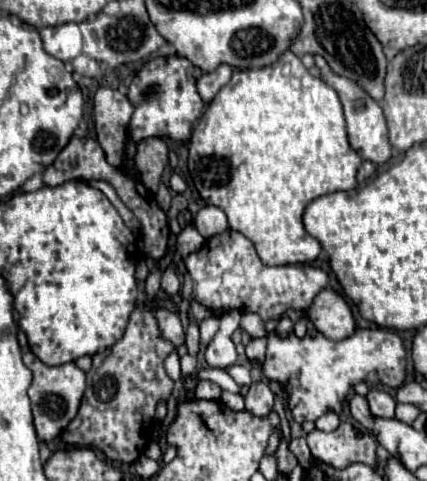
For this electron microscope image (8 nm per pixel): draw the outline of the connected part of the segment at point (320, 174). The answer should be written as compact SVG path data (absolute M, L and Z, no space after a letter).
M290 50L270 66L236 70L232 80L216 94L194 126L188 152L190 176L202 200L226 212L230 228L254 242L256 252L266 266L310 264L318 258L322 246L306 232L302 214L318 196L354 190L356 170L362 164L362 158L348 144L338 94L322 78L310 76L300 58Z

